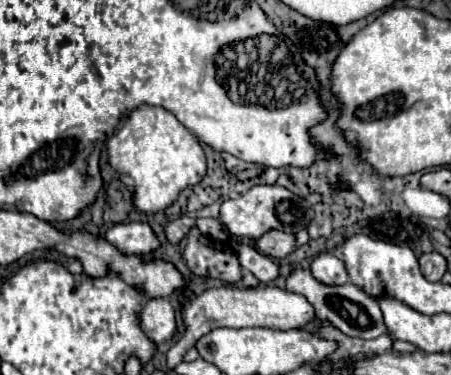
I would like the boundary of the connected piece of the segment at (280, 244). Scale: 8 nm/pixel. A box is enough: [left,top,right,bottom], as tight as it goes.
[255,230,295,258]

